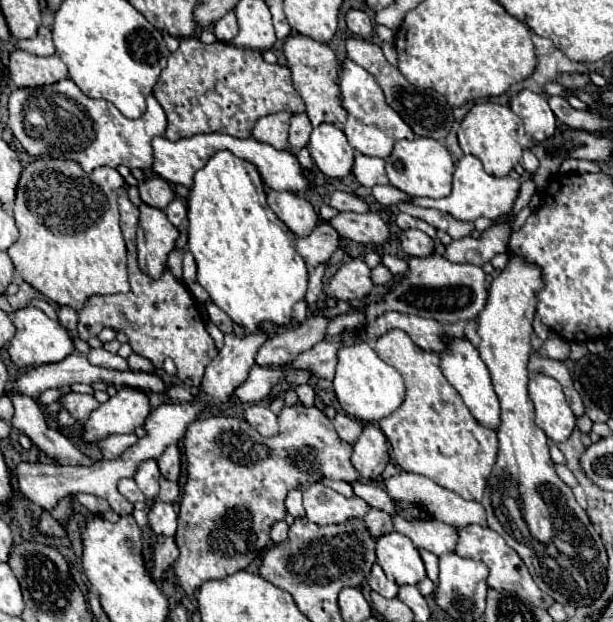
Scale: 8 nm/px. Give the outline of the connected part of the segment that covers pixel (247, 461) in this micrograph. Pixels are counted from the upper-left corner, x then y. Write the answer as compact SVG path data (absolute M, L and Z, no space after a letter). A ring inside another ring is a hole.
M296 402L294 406L284 406L280 412L280 432L276 436L264 438L246 420L234 416L212 416L198 418L188 426L184 436L186 454L186 484L180 500L178 532L176 544L180 550L178 560L172 564L180 586L186 594L194 594L206 580L216 580L228 576L228 572L238 572L246 568L256 556L264 552L270 542L270 526L276 520L284 520L286 508L284 498L292 488L306 488L322 478L356 482L360 476L350 464L352 446L342 444L332 422L316 406L304 406Z

